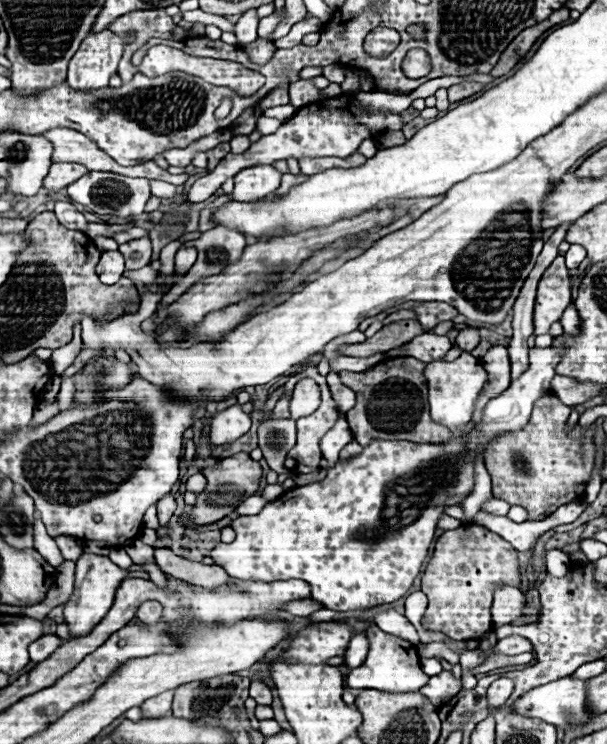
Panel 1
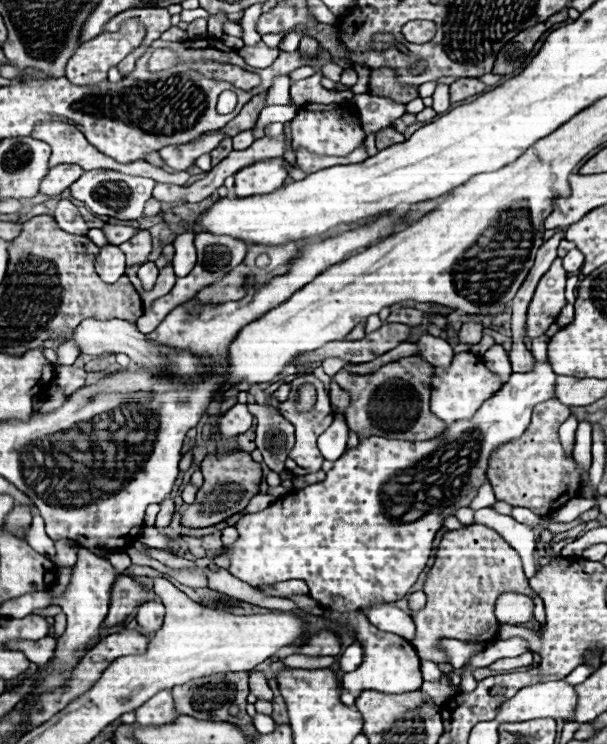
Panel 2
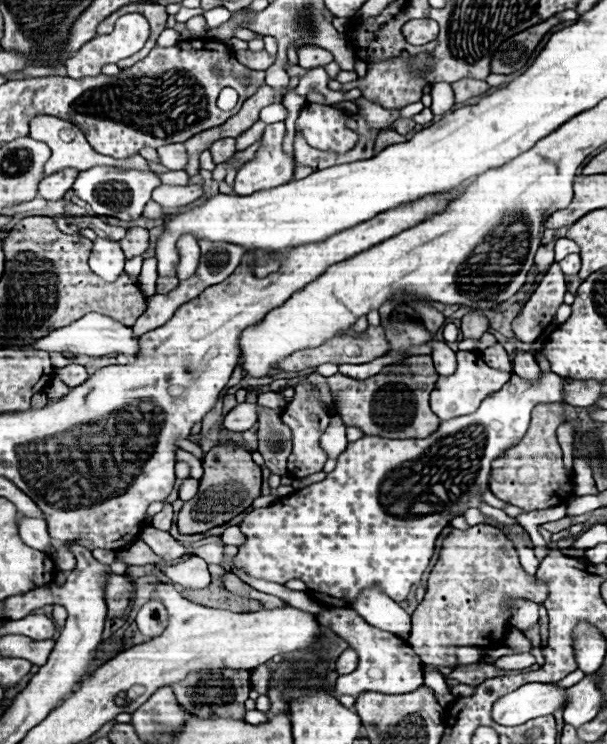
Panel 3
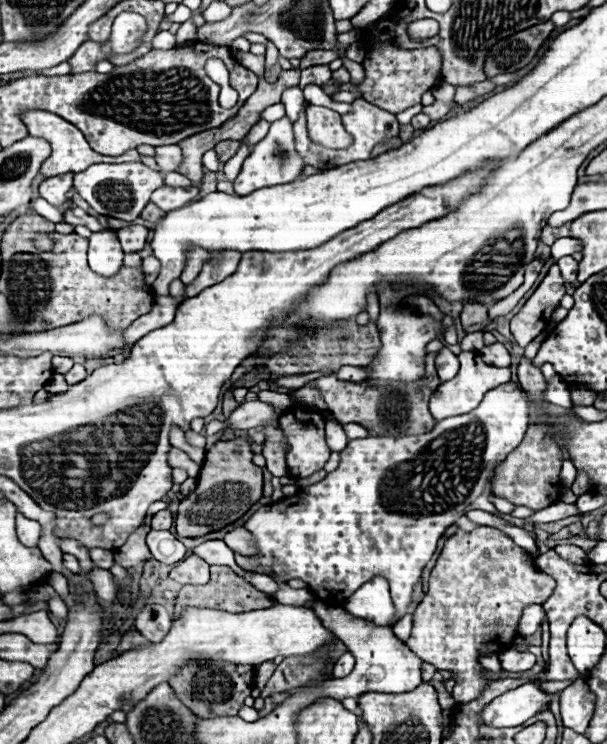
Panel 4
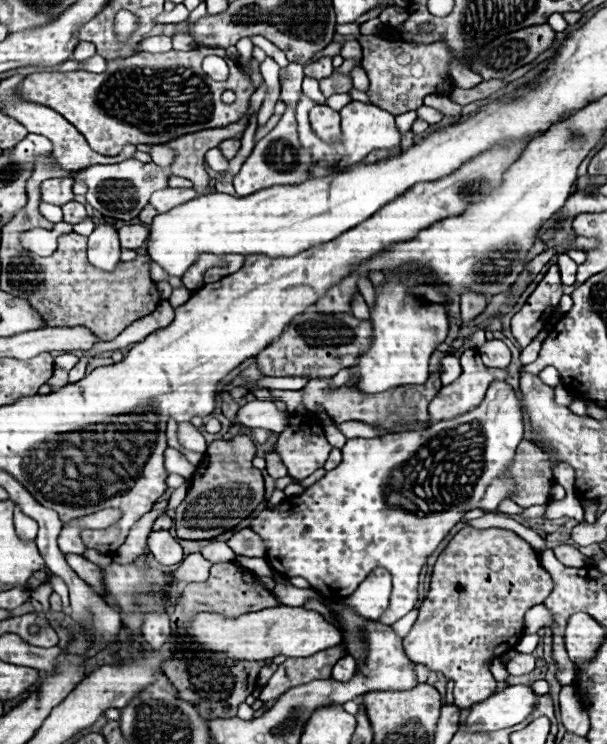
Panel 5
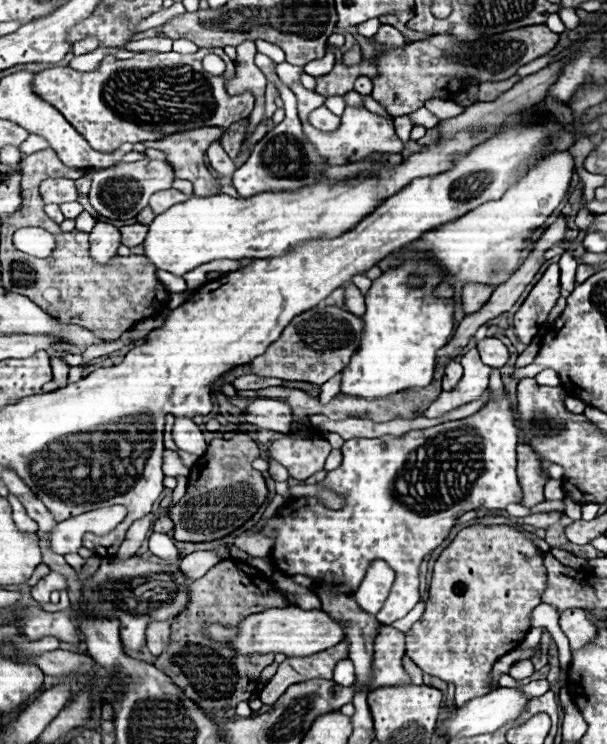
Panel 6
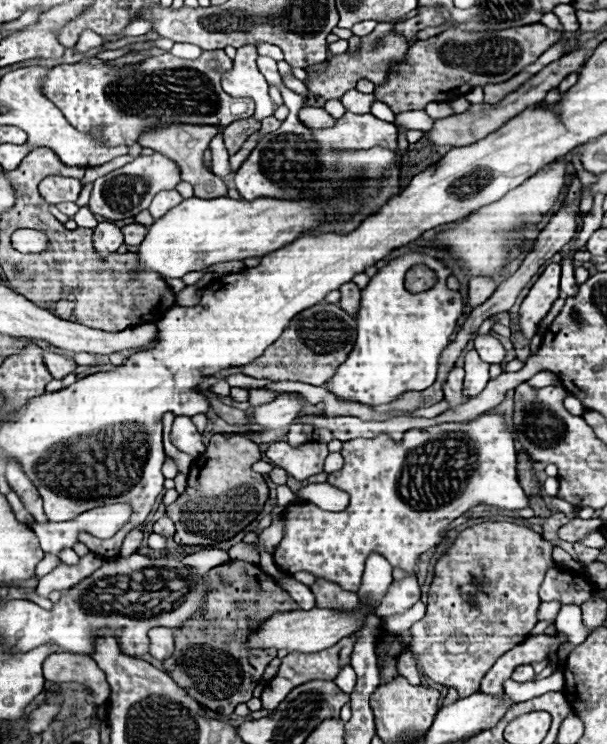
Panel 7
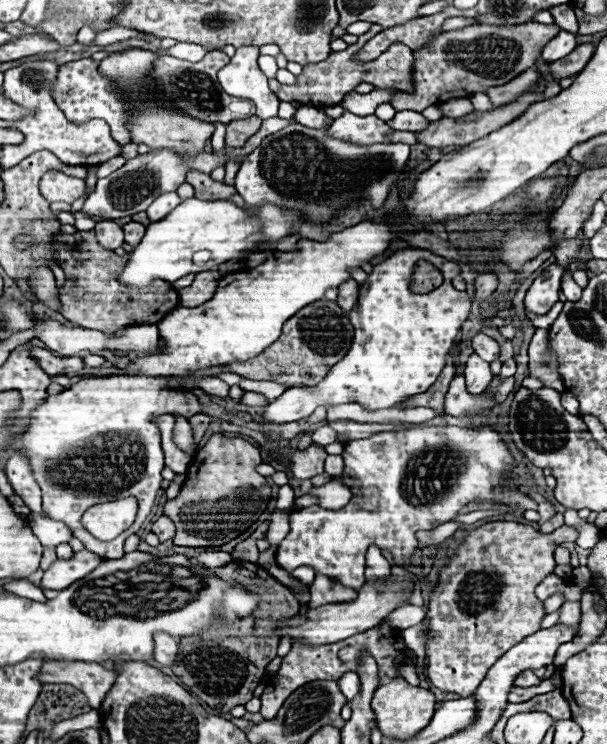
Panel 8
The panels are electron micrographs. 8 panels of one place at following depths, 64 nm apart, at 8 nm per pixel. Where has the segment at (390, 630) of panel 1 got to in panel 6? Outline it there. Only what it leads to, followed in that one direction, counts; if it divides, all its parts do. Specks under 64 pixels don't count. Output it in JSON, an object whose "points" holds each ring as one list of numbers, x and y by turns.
{"points":[[374,560,370,564,360,588,352,594,352,598,358,602,358,606,364,612,368,612,370,616,376,616,390,594,392,582,394,582,392,568,382,560]]}

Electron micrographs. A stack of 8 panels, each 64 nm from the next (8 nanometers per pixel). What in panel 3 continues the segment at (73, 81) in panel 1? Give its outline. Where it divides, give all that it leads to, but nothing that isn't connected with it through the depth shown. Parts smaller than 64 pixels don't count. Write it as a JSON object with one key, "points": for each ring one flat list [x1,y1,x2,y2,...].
{"points":[[126,14,122,18,116,20,114,32,106,34,106,36,96,36,90,42,86,42,78,52,74,52,74,56,70,56,64,66,68,70,68,76,74,80,80,78,88,78,88,76,100,76,102,74,102,66,106,64,116,64,118,60,132,56,134,52,138,52,138,48,142,48,142,44,148,40,148,22,144,20,144,16,140,14]]}

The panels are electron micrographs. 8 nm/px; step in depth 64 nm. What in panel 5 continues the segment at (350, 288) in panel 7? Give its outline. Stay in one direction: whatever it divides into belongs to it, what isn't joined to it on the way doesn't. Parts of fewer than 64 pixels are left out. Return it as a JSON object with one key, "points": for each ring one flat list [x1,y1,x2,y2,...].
{"points":[[356,296,356,298,354,298,352,314,354,314,358,320,368,320,368,318,370,318,370,308,368,308,366,302,362,300,362,296]]}

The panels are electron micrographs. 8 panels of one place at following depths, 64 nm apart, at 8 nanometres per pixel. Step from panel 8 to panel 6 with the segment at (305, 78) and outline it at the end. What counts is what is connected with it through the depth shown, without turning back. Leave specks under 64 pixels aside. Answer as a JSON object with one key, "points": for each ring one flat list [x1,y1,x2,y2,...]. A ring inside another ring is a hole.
{"points":[[382,24,380,30,378,30,378,34,374,36,374,40,380,42,380,44,384,44,384,46,388,46,388,48,400,48,400,46,406,44,404,36,394,26,390,26,390,24],[362,60,360,64,356,66,344,66,342,62,334,64,332,72,326,74,326,76,318,76,316,78,316,92,322,94,322,96,342,96,346,92,350,92,354,88,354,80,360,76,370,76,374,78,376,76,376,68,374,68,374,62,366,62]]}

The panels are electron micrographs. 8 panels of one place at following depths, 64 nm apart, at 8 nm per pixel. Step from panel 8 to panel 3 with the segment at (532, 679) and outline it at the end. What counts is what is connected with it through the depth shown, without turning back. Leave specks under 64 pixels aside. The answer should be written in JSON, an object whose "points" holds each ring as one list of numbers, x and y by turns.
{"points":[[522,652,522,654,512,654,512,656,502,656,494,662,494,666,498,670,524,670,528,666,534,664,534,656,530,652]]}

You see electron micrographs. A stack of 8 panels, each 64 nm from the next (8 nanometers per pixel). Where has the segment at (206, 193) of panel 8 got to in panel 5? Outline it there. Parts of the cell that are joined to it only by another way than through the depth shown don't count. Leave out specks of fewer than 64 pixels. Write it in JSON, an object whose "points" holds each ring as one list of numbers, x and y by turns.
{"points":[[262,82,260,88,256,88,256,92,254,92,252,98,250,98,248,112,246,112,240,120,236,120,234,124,228,124,228,126,224,126,224,128,206,130,206,132,194,132,194,134,190,134,190,136,180,136,178,140,172,140,168,146,178,152,178,156,176,156,174,164,172,164,172,174,178,174,178,176,182,176,182,178,192,180,192,182,194,182,194,190,196,190,198,194,204,194,204,192,206,192,206,186,208,186,208,174,206,174,206,168,204,168,204,154,206,154,210,148,216,148,216,146,218,146,222,140,226,140,226,138,238,138,238,140,240,140,242,134,244,134,244,130,246,130,246,126,248,126,248,122,250,122,250,118,252,118,252,114,256,114,256,112,262,108,262,102,266,100,266,92,268,92,268,86]]}

